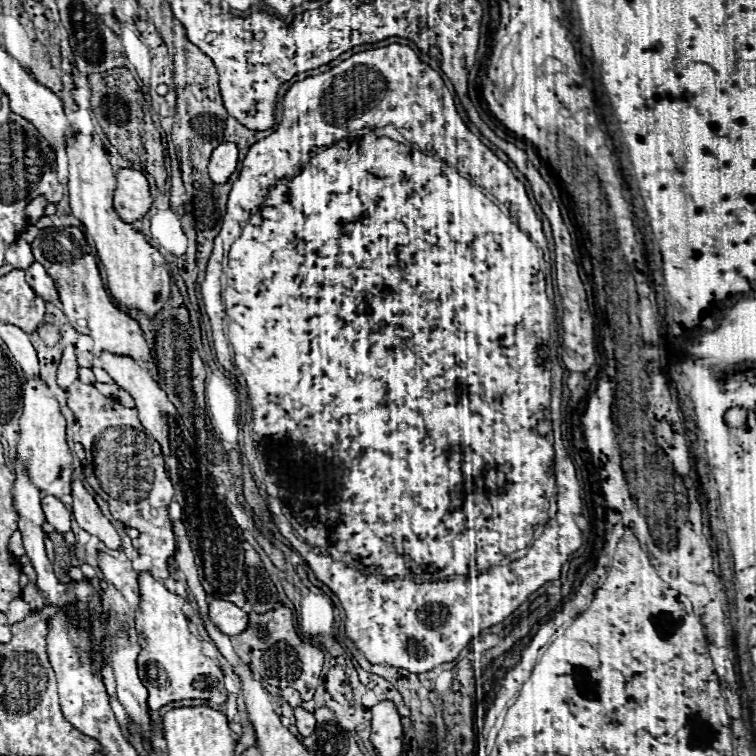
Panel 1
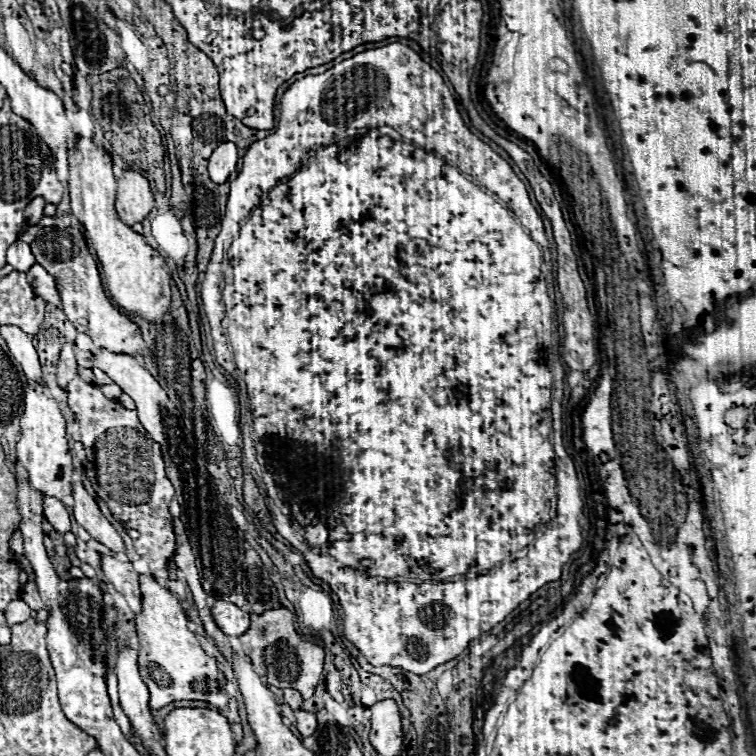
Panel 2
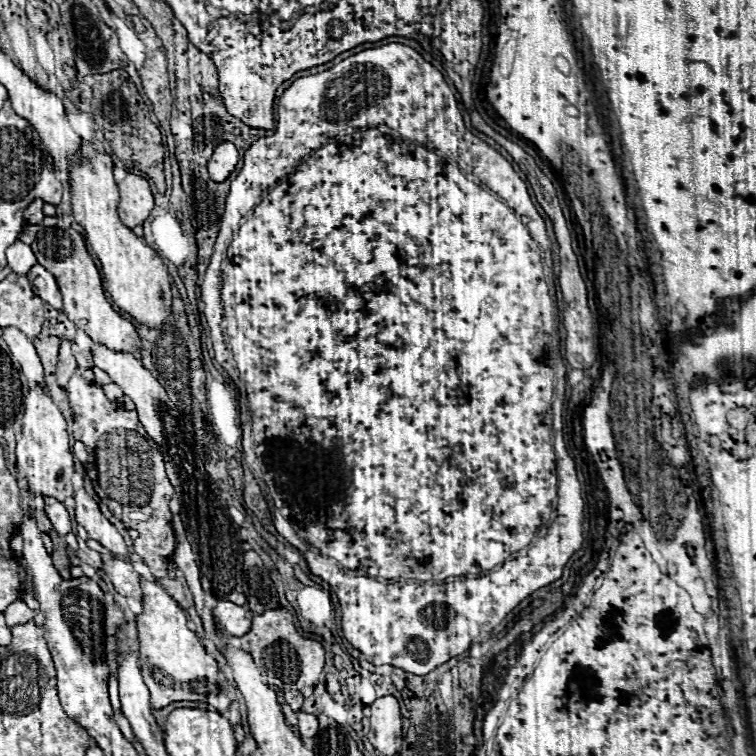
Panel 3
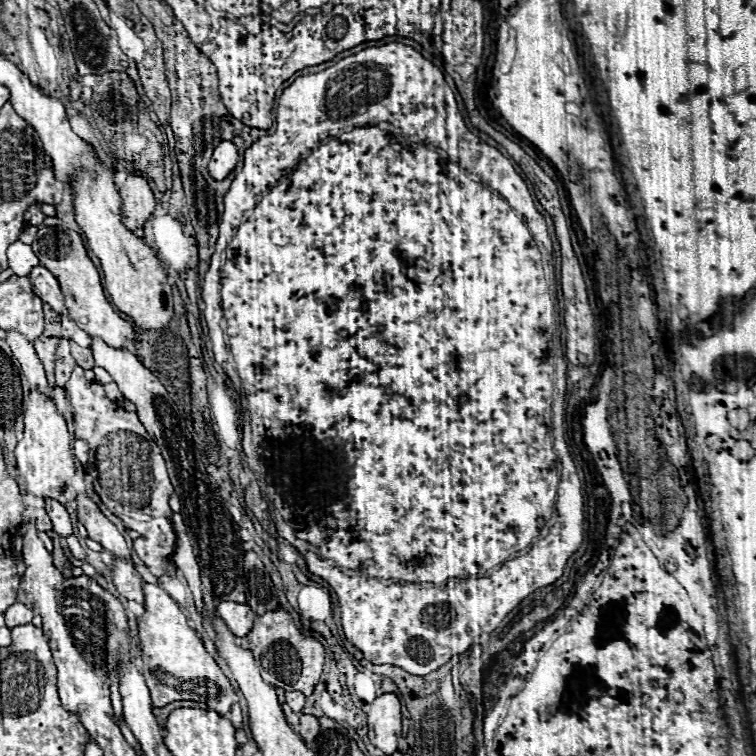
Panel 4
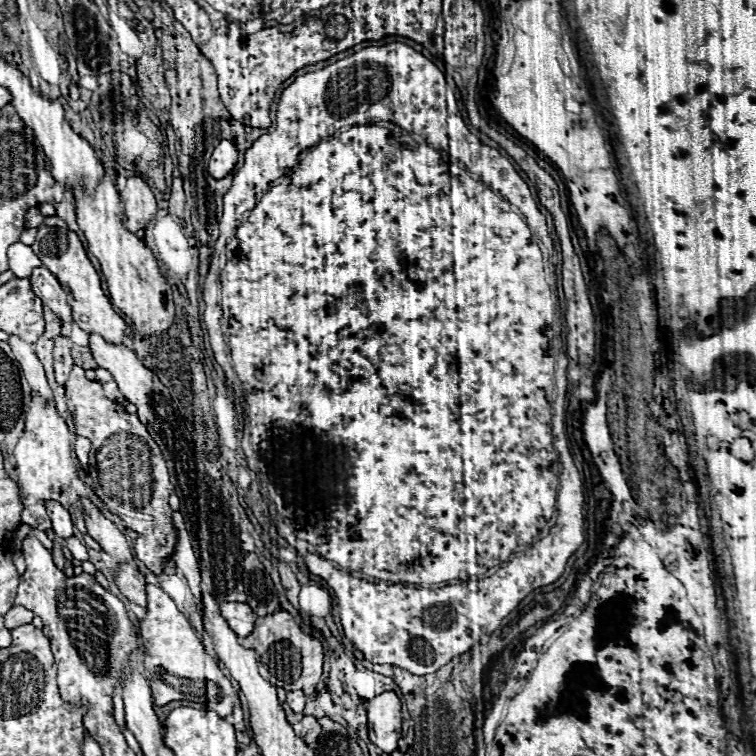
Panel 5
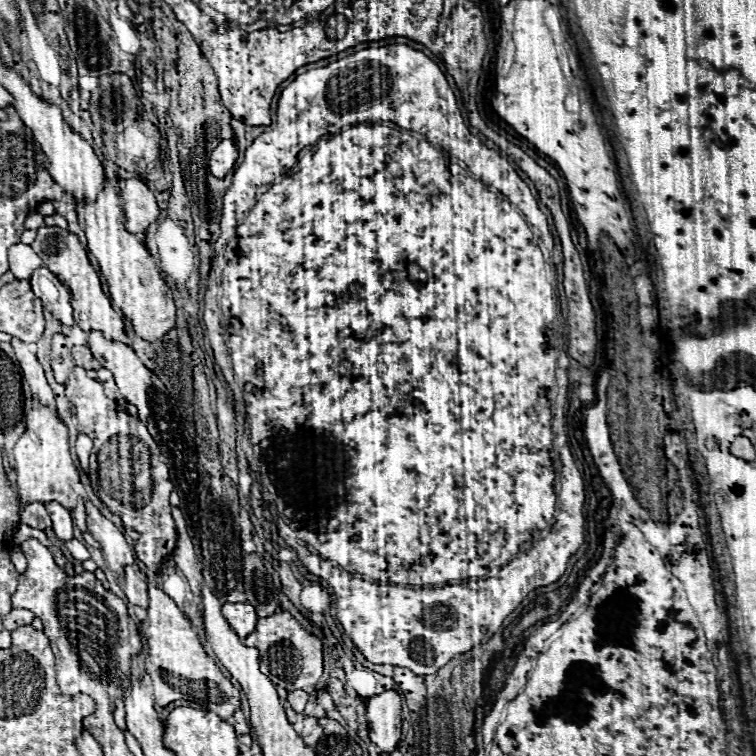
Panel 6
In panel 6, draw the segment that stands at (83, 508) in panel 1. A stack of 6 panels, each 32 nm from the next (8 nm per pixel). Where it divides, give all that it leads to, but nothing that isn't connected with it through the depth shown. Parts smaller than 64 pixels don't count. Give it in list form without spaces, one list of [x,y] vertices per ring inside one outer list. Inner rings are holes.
[[[84,500],[84,506],[86,506],[88,532],[100,542],[102,552],[108,558],[108,568],[122,574],[122,568],[134,562],[132,548],[128,546],[124,534],[108,518],[104,518],[90,500]]]

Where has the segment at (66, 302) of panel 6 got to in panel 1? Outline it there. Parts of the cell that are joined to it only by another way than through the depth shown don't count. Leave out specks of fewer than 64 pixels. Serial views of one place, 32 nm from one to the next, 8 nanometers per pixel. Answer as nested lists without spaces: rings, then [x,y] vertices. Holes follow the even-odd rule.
[[[34,262],[26,268],[26,282],[34,288],[36,294],[48,298],[48,300],[58,300],[58,294],[56,294],[56,288],[54,288],[54,282],[52,278],[46,274],[46,270],[42,268],[42,264]]]

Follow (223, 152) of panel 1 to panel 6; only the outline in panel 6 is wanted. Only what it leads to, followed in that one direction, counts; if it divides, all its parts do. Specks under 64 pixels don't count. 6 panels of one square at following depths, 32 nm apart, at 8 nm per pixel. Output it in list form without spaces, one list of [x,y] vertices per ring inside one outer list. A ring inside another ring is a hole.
[[[222,140],[212,156],[210,156],[210,162],[208,162],[208,168],[210,172],[216,176],[216,178],[224,178],[236,164],[236,158],[238,158],[238,152],[236,152],[236,146],[232,140]]]

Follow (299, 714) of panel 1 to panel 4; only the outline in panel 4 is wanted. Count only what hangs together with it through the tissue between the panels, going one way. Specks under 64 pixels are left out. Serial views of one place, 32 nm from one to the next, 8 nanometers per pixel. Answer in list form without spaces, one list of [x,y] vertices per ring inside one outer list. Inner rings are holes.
[[[300,714],[300,736],[304,740],[314,740],[320,732],[320,724],[318,724],[318,718],[312,716],[312,714]]]

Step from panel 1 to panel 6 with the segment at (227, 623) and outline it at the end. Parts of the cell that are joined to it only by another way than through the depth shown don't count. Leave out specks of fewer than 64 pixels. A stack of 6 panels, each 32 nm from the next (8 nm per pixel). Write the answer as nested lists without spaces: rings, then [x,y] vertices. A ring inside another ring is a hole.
[[[226,602],[226,604],[222,604],[222,614],[228,620],[230,628],[240,638],[246,638],[254,630],[256,620],[258,620],[254,608],[250,604],[244,604],[244,602],[234,602],[234,604]]]

